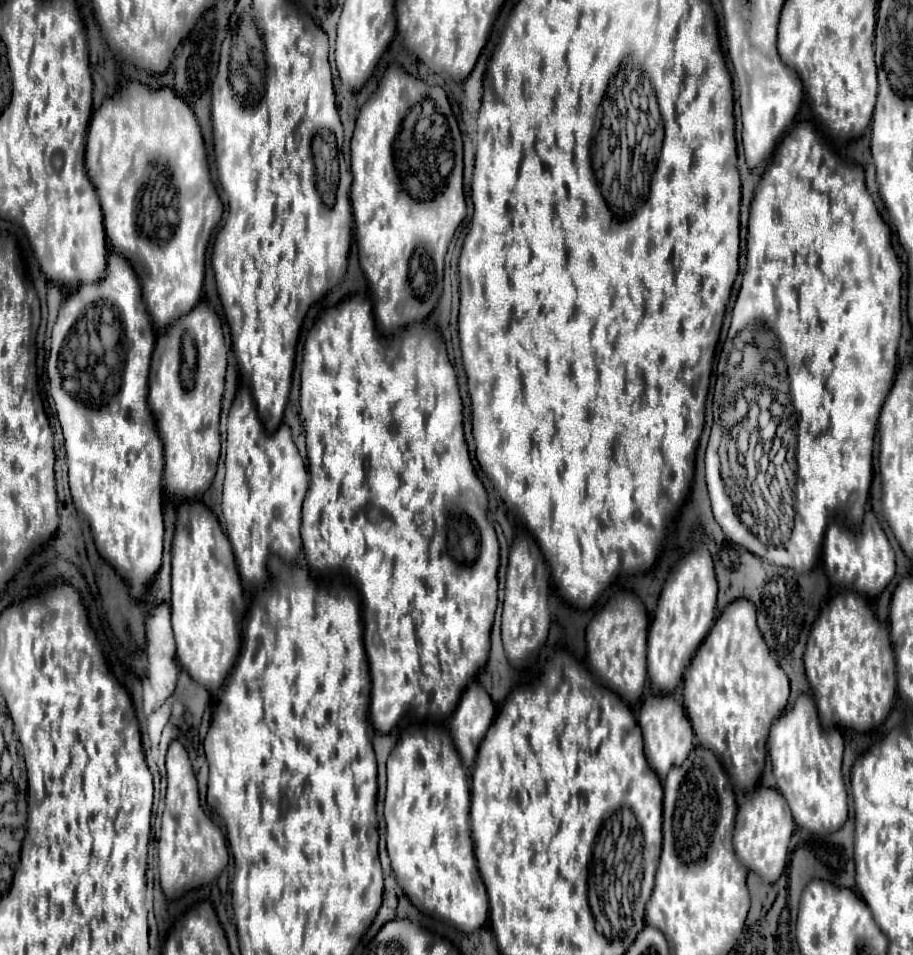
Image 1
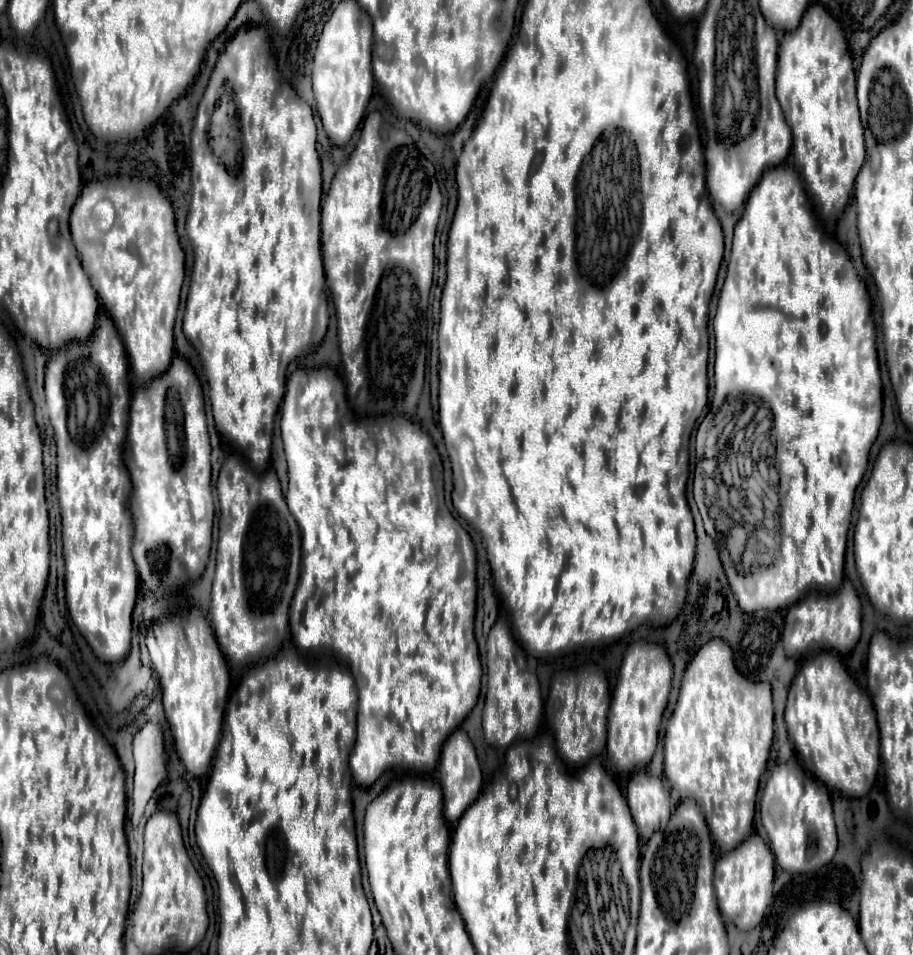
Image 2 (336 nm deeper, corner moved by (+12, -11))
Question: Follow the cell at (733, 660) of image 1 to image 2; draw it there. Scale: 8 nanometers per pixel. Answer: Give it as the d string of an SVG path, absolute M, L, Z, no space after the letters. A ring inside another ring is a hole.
M720 637L710 639L698 649L694 659L688 663L676 709L668 721L664 735L664 777L680 797L690 797L700 803L712 839L720 851L732 851L746 839L752 829L756 791L760 775L766 769L774 725L774 701L770 683L752 683L734 665L732 649Z

